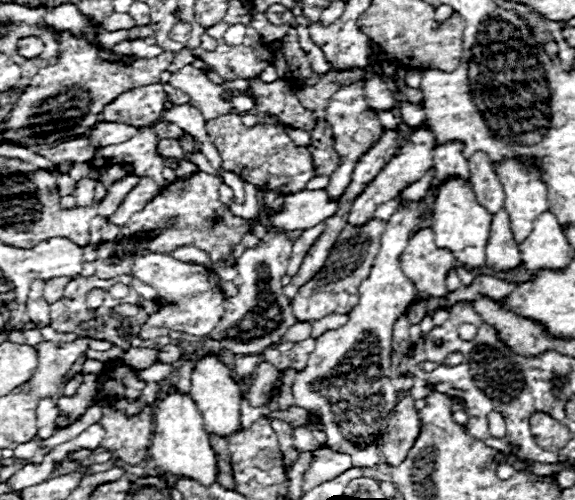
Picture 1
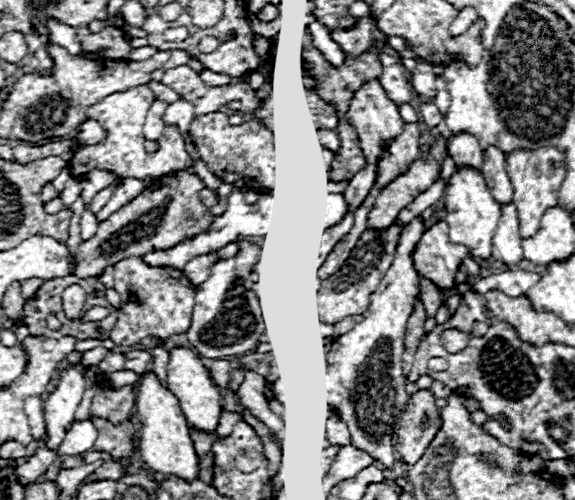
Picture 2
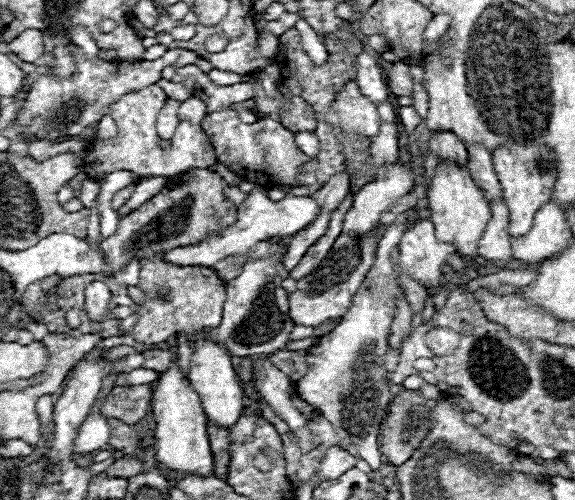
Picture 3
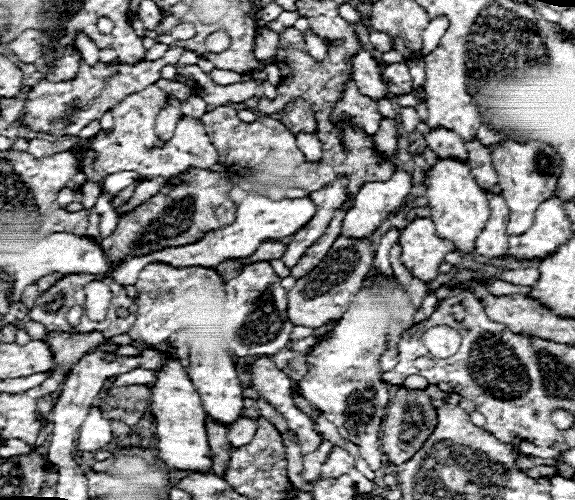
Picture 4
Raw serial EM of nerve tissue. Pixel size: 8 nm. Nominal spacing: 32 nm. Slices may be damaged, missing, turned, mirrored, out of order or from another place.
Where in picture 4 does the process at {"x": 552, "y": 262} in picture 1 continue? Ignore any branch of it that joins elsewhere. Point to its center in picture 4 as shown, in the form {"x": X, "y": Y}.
{"x": 552, "y": 230}

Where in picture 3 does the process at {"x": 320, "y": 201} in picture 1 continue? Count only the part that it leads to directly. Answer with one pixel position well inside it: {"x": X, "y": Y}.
{"x": 261, "y": 220}

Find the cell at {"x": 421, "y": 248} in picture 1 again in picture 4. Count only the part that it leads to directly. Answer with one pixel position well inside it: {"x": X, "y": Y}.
{"x": 421, "y": 251}

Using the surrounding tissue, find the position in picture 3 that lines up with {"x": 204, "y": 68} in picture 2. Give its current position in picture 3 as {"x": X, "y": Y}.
{"x": 211, "y": 67}

